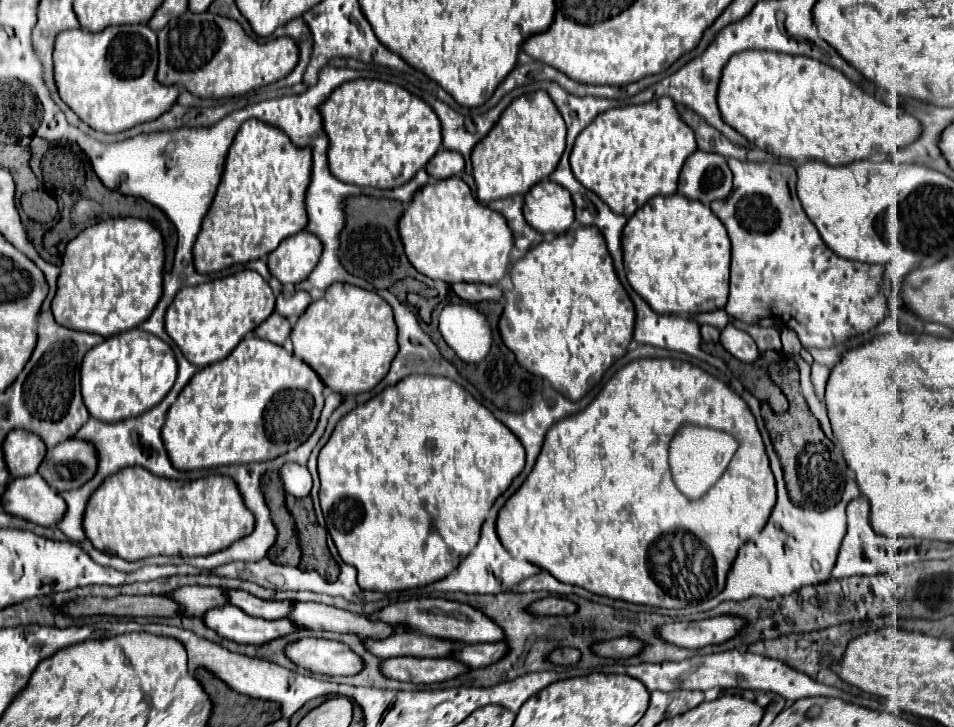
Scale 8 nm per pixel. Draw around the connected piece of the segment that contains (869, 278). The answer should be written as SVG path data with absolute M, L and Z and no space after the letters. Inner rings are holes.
M728 158L728 166L734 174L732 194L720 202L712 202L710 208L722 220L732 240L730 298L724 308L730 318L758 324L760 318L776 316L796 332L804 348L832 348L876 328L890 316L890 300L882 290L884 266L844 260L822 242L796 196L794 166L782 162L742 162L736 158Z

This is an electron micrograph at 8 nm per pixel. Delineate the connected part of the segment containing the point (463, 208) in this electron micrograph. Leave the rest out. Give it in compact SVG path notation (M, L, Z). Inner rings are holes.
M462 178L430 182L414 194L410 208L400 218L404 250L412 266L432 278L448 284L480 282L494 286L508 276L510 252L514 248L512 230L496 210L480 204Z

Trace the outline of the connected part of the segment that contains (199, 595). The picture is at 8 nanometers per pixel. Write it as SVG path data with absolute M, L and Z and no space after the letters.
M184 586L178 588L174 592L170 592L170 596L182 604L182 614L184 616L200 616L206 610L212 608L220 608L226 606L228 594L224 594L224 588L202 588L202 586Z

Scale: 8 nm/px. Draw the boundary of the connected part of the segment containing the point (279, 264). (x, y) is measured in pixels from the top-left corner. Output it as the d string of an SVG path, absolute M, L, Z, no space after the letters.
M302 230L286 238L268 258L272 276L282 284L298 284L308 278L322 256L322 242L316 234Z

